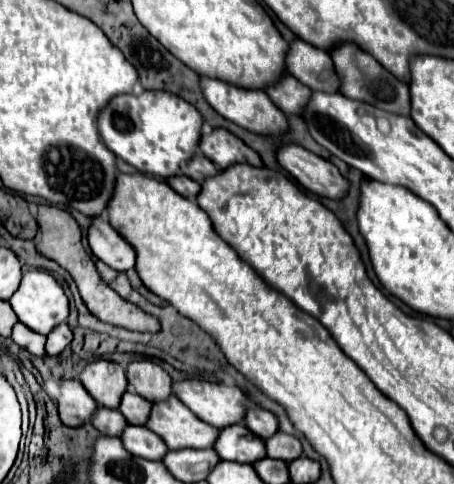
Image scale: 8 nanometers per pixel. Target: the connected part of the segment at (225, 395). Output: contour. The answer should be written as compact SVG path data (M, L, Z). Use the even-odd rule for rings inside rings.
M184 379L174 383L174 395L182 399L196 417L220 429L242 423L248 409L246 393L240 387L228 387L224 383Z

